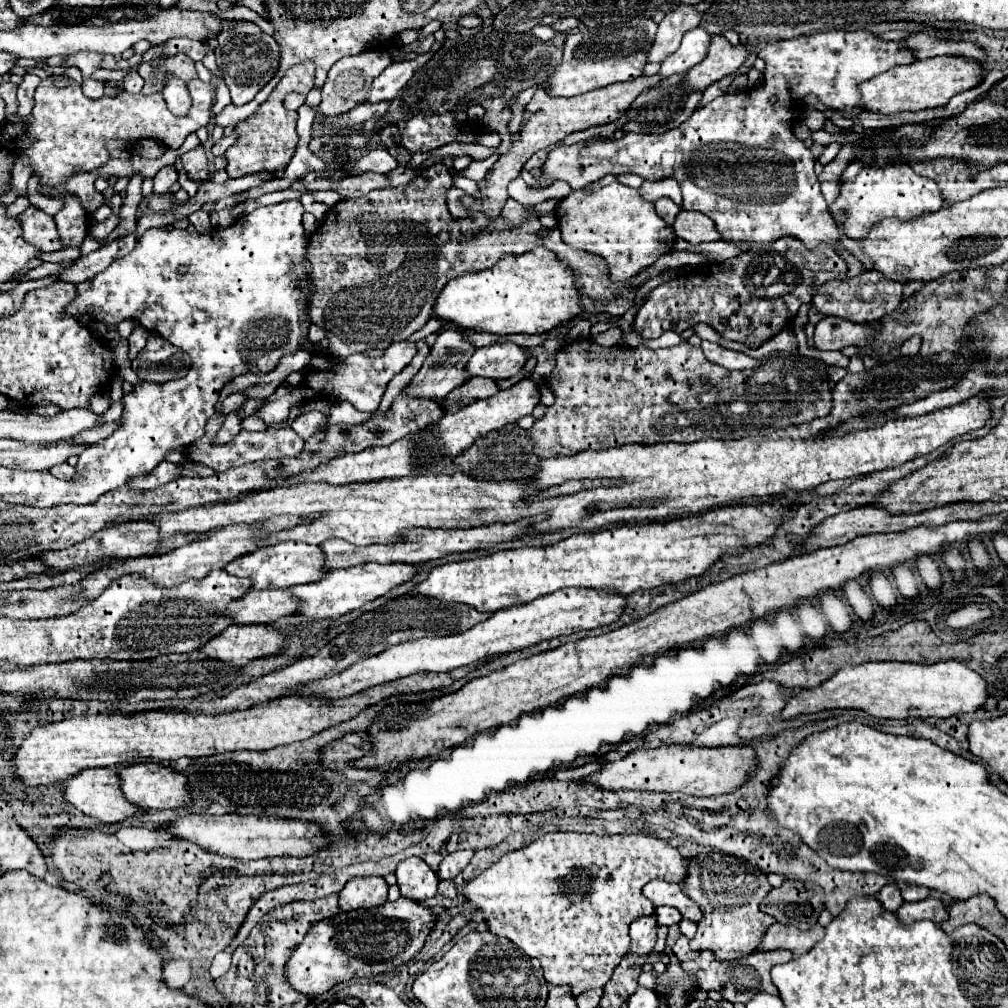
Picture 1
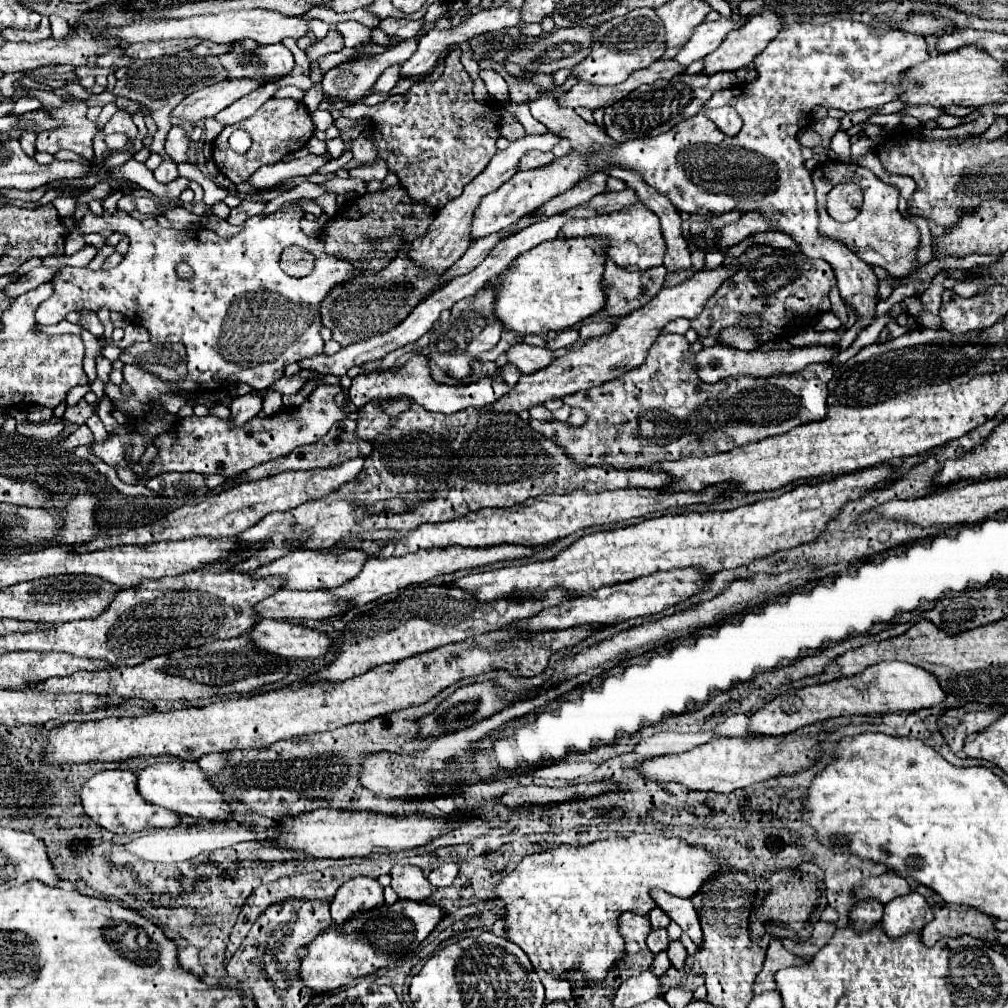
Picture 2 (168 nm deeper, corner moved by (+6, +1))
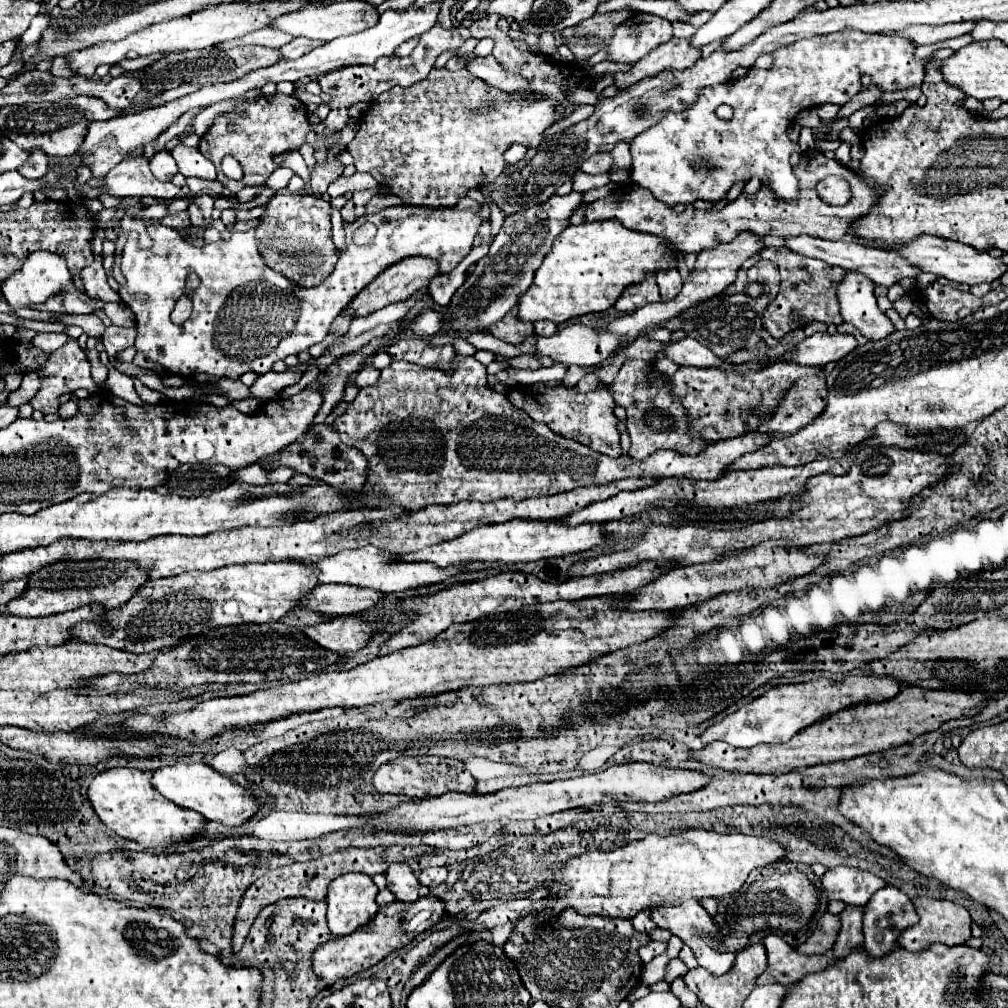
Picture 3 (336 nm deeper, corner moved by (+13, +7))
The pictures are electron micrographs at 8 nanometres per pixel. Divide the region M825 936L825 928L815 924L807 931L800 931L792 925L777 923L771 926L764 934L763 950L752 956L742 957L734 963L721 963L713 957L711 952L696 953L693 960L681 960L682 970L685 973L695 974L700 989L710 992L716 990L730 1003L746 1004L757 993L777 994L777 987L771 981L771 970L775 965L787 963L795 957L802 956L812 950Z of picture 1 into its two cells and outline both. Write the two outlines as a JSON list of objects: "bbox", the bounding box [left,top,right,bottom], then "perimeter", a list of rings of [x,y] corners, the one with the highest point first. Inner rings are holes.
[{"bbox":[763,923,825,958],"perimeter":[[[777,923],[764,934],[763,950],[787,949],[794,954],[794,958],[802,956],[812,950],[825,936],[825,928],[815,924],[807,931],[800,931],[792,925]]]},{"bbox":[680,948,794,1004],"perimeter":[[[777,948],[772,951],[760,950],[752,956],[736,960],[734,963],[721,963],[713,957],[711,952],[699,952],[696,953],[693,960],[681,960],[680,962],[682,970],[685,973],[696,975],[697,984],[699,984],[700,989],[708,992],[716,990],[722,994],[724,999],[727,999],[732,1004],[746,1004],[757,993],[777,994],[777,987],[771,981],[771,970],[775,965],[787,963],[791,959],[794,959],[794,954],[791,951]]]}]

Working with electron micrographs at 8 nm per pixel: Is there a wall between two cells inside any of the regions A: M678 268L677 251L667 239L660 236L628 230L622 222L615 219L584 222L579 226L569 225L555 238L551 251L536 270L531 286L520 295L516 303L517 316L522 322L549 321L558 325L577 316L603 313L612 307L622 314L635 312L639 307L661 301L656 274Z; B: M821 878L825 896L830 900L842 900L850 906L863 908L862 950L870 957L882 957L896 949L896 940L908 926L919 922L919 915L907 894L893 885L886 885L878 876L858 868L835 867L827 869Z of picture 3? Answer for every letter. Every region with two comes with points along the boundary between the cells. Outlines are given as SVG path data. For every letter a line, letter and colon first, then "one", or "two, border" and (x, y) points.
A: two, border (654, 276), (648, 274), (638, 283), (629, 285), (614, 302), (613, 307)
B: two, border (885, 885), (878, 889), (862, 907)

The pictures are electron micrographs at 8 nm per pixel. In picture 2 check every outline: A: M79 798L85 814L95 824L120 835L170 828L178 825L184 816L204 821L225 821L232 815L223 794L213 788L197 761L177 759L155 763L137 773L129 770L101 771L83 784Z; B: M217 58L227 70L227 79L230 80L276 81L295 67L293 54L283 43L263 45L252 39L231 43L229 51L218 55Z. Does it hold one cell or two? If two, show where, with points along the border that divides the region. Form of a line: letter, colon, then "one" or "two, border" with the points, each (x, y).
A: two, border (137, 773), (136, 789), (146, 801), (176, 811), (181, 816)
B: one

